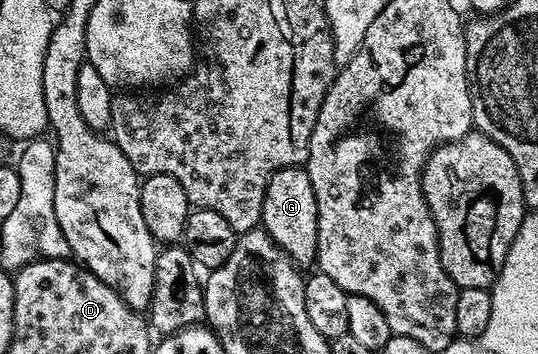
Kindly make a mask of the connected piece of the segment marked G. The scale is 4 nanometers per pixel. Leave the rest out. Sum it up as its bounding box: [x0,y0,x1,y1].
[261,166,317,265]

